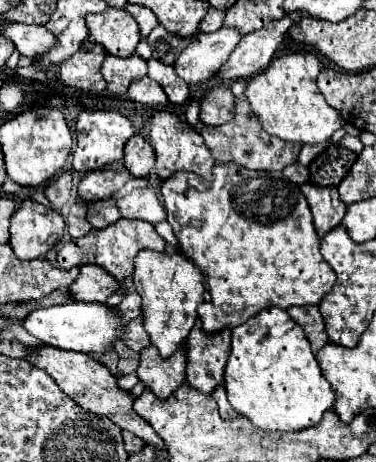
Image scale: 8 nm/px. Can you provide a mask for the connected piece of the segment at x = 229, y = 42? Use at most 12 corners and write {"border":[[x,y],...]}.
{"border":[[239,31],[197,33],[175,57],[185,83],[211,79],[227,61]]}

